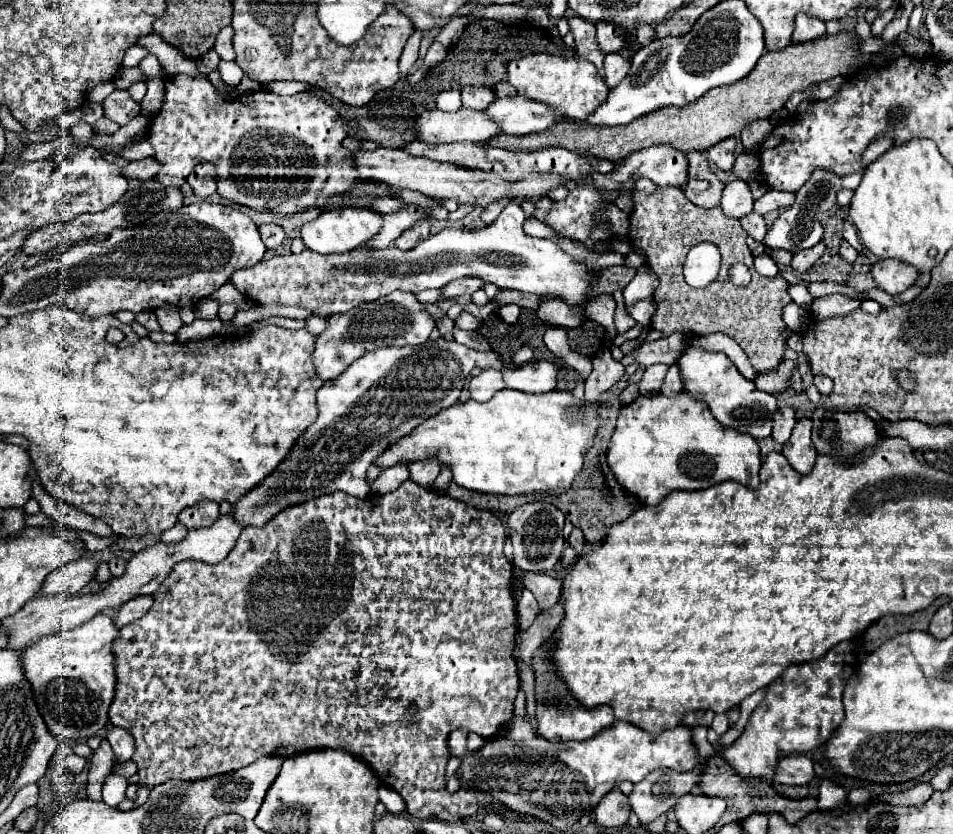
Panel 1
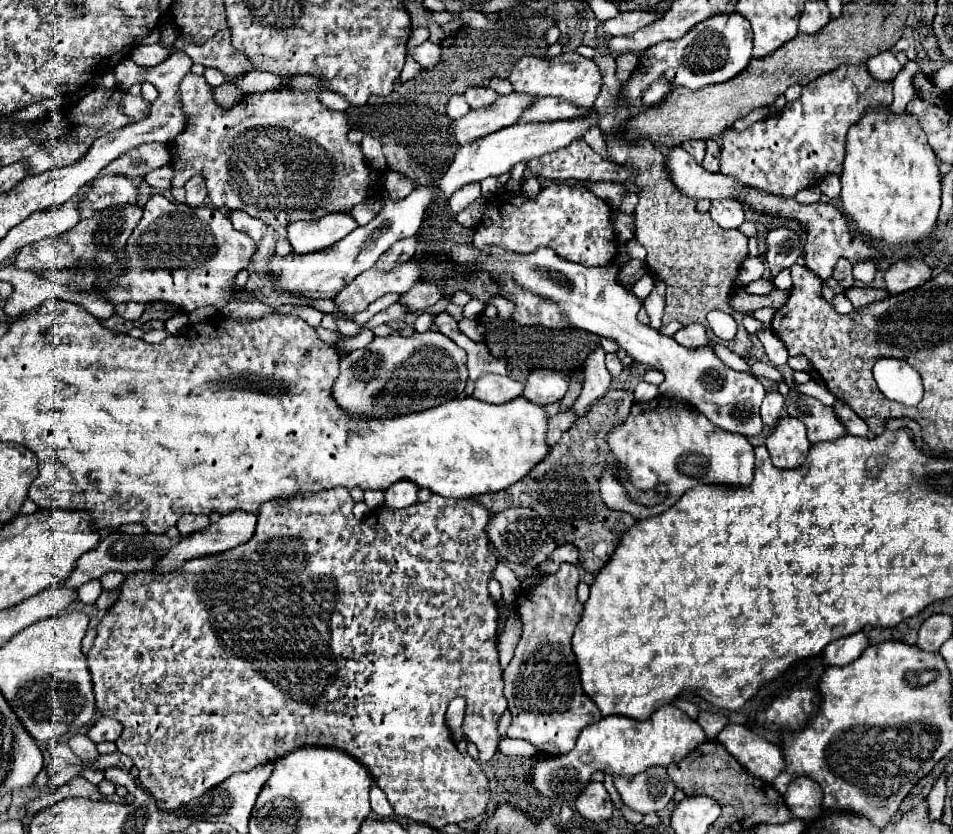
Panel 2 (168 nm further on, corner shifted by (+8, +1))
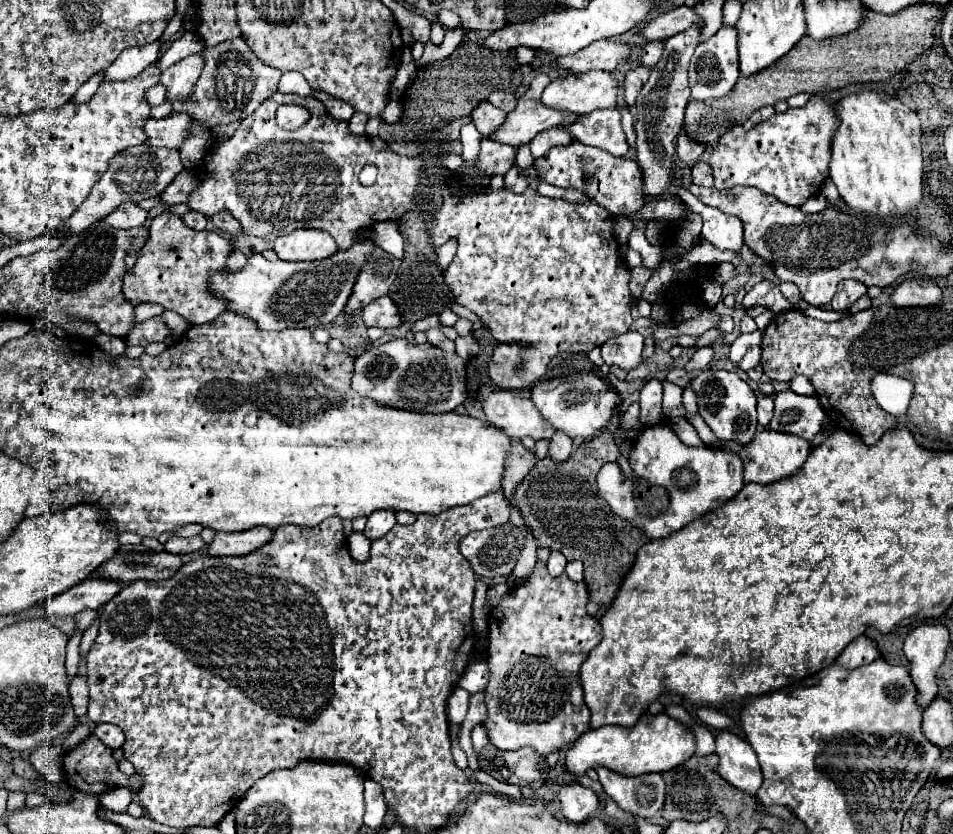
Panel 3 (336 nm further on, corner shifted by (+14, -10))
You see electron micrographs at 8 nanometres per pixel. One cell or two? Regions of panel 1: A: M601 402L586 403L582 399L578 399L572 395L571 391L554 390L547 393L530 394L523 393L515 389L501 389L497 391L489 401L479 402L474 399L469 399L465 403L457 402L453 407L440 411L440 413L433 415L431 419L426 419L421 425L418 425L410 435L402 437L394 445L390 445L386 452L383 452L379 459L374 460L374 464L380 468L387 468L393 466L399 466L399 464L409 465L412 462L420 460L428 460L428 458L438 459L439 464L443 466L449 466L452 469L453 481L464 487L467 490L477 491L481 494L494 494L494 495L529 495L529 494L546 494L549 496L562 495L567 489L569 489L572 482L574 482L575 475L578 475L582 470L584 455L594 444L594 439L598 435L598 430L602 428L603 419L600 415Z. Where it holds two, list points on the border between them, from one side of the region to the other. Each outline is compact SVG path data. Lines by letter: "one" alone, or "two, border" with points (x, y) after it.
A: one

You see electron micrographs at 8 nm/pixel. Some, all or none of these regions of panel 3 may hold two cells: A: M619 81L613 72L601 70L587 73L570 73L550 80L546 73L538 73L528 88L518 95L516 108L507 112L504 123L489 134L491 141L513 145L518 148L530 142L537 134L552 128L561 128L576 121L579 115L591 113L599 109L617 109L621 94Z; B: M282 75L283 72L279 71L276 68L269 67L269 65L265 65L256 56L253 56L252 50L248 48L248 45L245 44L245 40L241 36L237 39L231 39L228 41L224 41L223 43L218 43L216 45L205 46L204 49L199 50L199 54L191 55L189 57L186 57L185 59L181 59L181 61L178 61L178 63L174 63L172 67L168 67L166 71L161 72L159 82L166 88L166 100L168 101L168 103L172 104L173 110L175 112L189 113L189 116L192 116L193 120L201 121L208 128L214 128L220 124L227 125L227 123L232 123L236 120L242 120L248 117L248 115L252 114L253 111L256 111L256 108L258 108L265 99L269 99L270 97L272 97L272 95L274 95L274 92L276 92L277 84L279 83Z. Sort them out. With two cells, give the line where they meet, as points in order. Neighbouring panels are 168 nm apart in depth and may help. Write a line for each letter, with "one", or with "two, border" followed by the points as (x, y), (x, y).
A: two, border (550, 80), (540, 94), (540, 99), (549, 107), (579, 114)
B: two, border (199, 53), (203, 62), (199, 77), (187, 99), (179, 101), (173, 106)

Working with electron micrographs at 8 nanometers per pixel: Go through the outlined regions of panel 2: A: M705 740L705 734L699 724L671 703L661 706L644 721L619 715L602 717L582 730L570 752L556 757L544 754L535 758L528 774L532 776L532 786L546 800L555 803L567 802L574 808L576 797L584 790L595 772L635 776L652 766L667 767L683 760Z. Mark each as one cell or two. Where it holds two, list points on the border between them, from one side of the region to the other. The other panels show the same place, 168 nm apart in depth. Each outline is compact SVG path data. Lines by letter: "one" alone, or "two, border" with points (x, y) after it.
A: one

